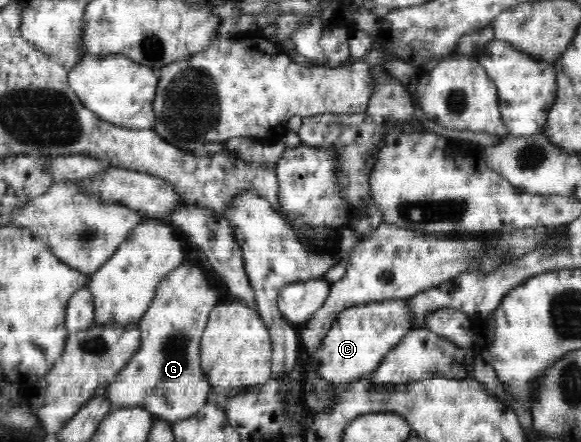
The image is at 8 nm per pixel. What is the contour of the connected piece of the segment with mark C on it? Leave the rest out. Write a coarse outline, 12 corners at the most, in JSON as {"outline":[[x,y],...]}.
{"outline":[[406,298],[354,304],[314,352],[338,387],[371,375],[411,328]]}

